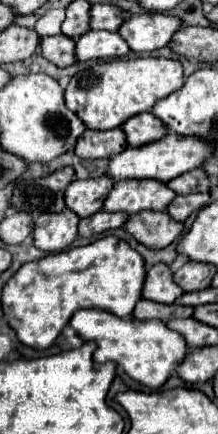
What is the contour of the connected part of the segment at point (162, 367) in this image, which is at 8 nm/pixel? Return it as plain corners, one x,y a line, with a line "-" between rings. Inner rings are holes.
80,309
70,319
70,327
74,327
84,341
86,339
96,341
98,347
94,351
94,361
98,363
114,361
132,379
140,381
142,385
150,389
160,389
168,381
168,377
176,371
176,367
184,361
184,357
188,355
186,339
174,329
170,329
160,319
138,321
132,317
126,317
126,319
118,317
104,309

